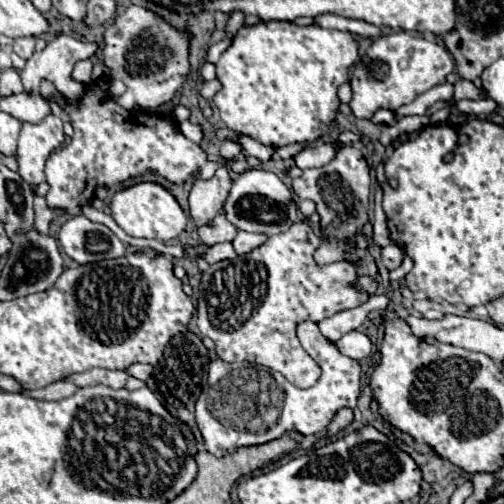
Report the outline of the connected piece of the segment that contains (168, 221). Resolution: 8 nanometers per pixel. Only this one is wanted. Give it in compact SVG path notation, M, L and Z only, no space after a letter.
M135 183L131 187L123 187L111 197L109 209L111 209L111 217L115 219L115 223L131 237L169 241L169 239L175 239L187 225L187 215L183 213L181 205L159 183Z

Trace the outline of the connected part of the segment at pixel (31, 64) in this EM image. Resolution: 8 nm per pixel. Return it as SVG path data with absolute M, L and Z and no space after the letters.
M60 34L51 39L47 43L47 47L39 53L33 53L33 57L27 61L27 65L23 67L21 71L21 81L23 81L23 87L27 93L31 95L39 95L39 83L41 79L49 79L61 93L65 93L69 99L79 99L85 92L85 85L77 83L71 79L71 71L73 71L73 65L77 61L83 61L83 59L91 59L95 53L97 53L99 45L97 43L81 43L77 39L69 36Z

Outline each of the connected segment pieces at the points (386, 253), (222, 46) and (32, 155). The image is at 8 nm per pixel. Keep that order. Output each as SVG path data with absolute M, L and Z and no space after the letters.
M387 245L387 247L383 247L381 249L381 261L383 261L383 265L391 271L391 269L397 269L399 265L401 265L401 261L403 261L403 251L397 247L397 245Z
M223 39L223 41L219 41L219 43L215 43L215 45L211 45L209 49L207 49L207 61L209 63L215 63L219 57L221 57L221 53L227 49L231 45L231 41L227 41L227 39Z
M55 115L45 117L43 123L31 125L23 123L17 147L17 161L19 161L19 175L33 187L45 181L43 167L45 159L53 149L63 143L63 121Z

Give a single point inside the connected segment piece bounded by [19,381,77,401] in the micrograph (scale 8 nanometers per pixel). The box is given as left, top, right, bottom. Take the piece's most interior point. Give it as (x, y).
(61, 389)

